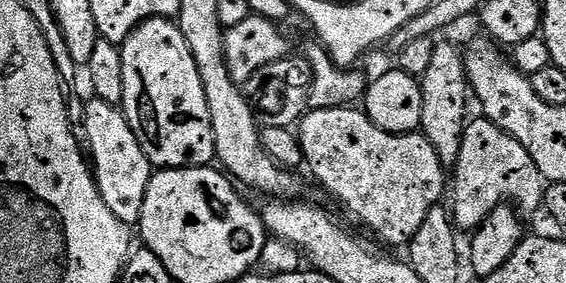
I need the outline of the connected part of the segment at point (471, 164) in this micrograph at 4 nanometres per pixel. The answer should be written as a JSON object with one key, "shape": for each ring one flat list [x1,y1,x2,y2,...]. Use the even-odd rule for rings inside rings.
{"shape":[[471,119,466,122,459,162,453,167,455,173,453,221,460,230,477,230,489,214,504,203,514,203,520,210,539,209,544,204,545,179,533,163,529,151,525,151,525,147,521,147,517,139,496,127,492,121,478,120]]}

